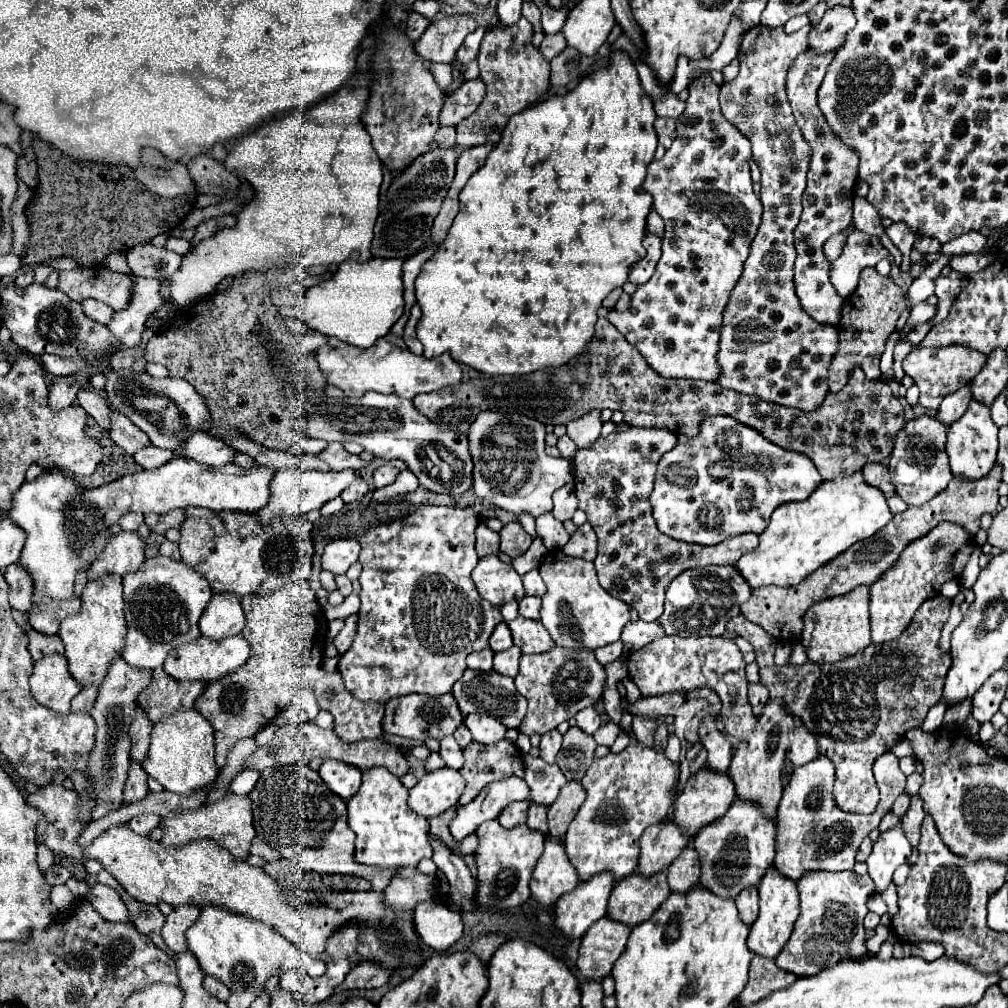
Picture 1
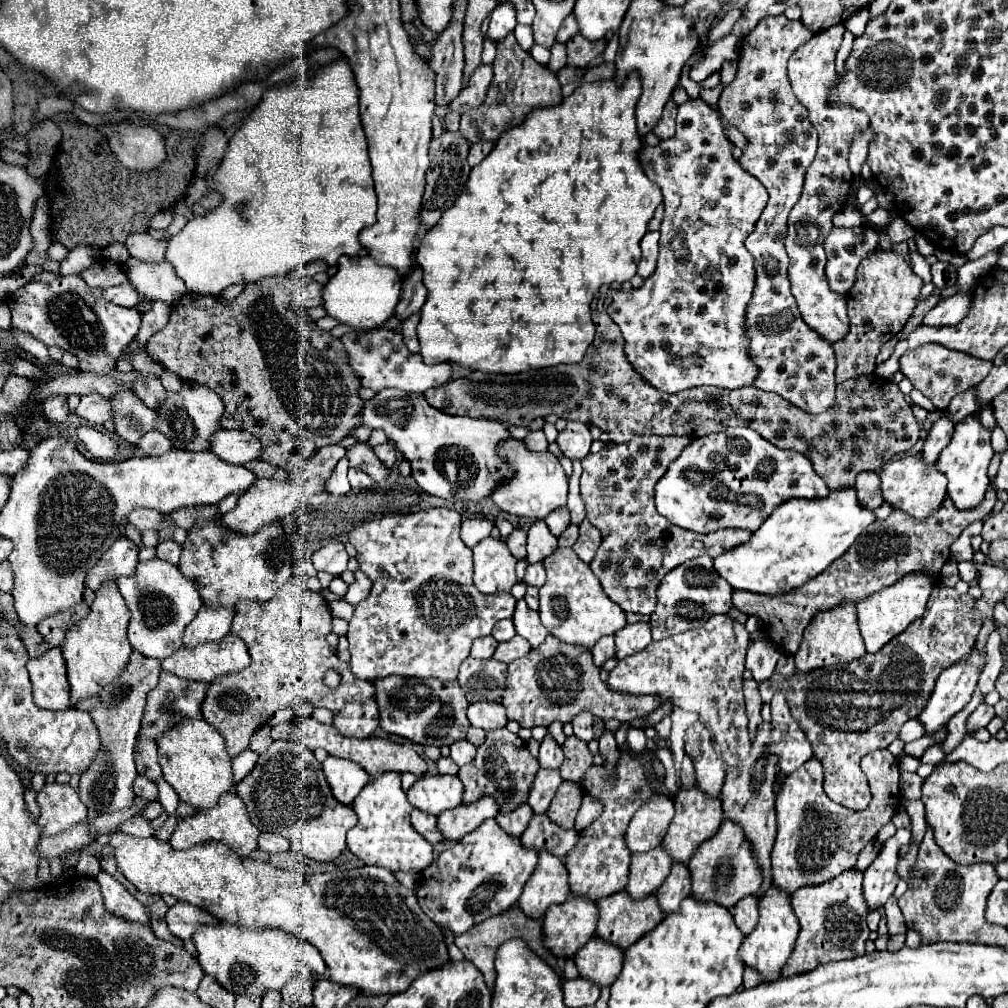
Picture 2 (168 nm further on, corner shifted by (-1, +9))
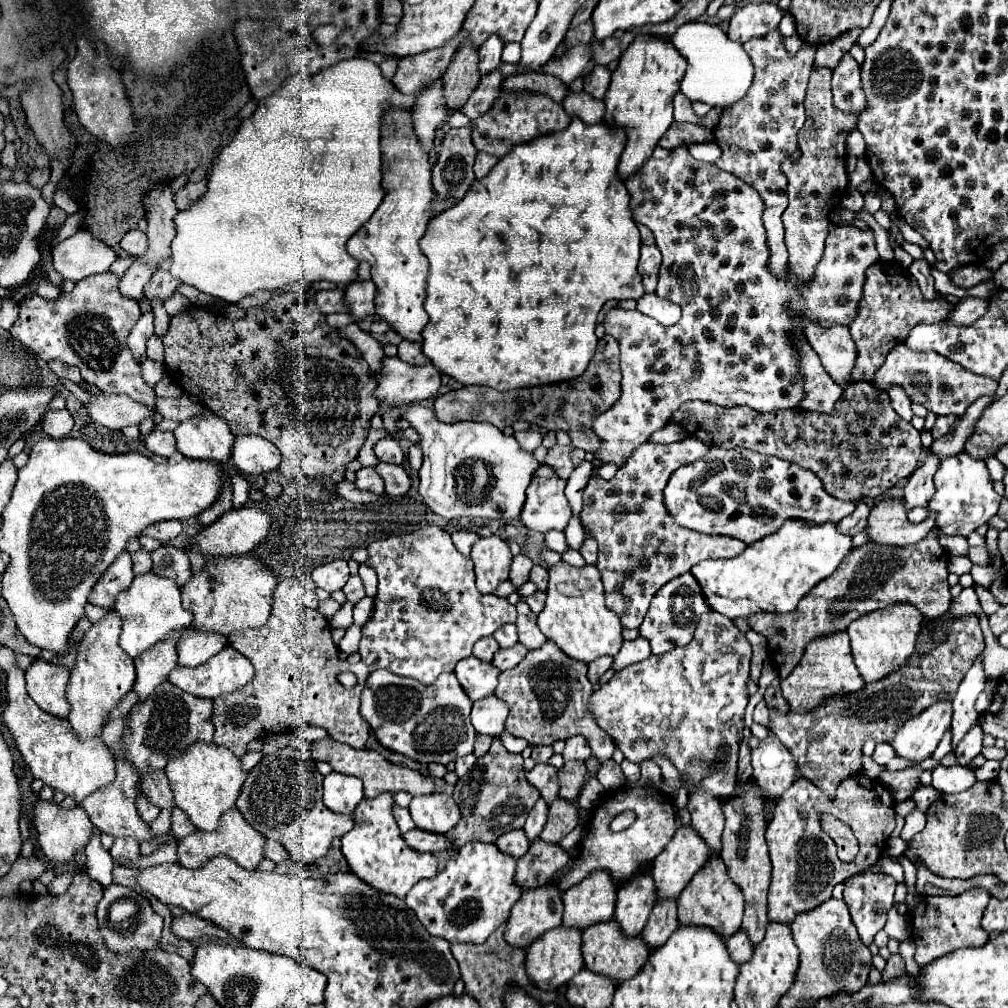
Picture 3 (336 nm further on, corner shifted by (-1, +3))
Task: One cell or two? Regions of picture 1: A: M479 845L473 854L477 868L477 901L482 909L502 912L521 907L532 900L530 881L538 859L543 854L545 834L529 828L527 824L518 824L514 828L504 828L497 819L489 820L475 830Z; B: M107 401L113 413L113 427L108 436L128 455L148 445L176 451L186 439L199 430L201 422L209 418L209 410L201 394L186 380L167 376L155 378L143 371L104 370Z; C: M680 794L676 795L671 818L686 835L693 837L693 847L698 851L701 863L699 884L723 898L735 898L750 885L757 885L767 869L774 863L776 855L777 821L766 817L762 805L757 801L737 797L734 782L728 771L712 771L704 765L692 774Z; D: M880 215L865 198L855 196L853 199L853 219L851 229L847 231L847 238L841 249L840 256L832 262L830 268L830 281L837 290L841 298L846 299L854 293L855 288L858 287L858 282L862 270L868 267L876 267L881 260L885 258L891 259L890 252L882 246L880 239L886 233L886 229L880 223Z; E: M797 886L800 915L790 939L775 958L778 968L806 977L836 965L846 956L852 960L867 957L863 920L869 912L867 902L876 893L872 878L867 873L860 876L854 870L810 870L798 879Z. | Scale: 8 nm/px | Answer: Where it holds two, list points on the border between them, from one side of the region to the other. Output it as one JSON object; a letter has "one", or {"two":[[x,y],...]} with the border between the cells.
{"A":"one","B":{"two":[[114,412],[125,415],[137,425],[147,435],[151,444]]},"C":{"two":[[737,797],[722,815],[704,825],[695,834],[695,837]]},"D":{"two":[[851,227],[853,226],[879,239]]},"E":"one"}

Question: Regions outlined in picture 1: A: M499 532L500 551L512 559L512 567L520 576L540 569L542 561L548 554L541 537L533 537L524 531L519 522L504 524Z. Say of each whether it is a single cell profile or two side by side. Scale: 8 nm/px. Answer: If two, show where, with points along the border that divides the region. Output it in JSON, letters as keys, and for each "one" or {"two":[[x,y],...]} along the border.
{"A":{"two":[[533,537],[525,552],[513,559]]}}

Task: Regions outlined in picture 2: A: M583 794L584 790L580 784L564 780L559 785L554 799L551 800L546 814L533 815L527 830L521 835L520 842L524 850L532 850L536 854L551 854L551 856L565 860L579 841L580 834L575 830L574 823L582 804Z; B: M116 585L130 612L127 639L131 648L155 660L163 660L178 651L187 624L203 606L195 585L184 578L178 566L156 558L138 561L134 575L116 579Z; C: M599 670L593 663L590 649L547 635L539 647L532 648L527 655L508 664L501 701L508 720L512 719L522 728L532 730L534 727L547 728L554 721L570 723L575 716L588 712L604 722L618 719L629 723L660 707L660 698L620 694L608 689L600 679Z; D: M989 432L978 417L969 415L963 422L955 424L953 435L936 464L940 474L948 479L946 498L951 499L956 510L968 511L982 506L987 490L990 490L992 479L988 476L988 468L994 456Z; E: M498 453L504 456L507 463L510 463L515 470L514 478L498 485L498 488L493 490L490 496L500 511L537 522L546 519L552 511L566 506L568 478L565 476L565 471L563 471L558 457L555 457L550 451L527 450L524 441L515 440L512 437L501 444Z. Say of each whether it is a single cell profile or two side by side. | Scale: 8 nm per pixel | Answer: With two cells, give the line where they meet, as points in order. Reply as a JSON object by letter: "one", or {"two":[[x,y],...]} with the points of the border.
{"A":{"two":[[546,813],[556,825],[564,828],[573,828]]},"B":"one","C":"one","D":"one","E":"one"}

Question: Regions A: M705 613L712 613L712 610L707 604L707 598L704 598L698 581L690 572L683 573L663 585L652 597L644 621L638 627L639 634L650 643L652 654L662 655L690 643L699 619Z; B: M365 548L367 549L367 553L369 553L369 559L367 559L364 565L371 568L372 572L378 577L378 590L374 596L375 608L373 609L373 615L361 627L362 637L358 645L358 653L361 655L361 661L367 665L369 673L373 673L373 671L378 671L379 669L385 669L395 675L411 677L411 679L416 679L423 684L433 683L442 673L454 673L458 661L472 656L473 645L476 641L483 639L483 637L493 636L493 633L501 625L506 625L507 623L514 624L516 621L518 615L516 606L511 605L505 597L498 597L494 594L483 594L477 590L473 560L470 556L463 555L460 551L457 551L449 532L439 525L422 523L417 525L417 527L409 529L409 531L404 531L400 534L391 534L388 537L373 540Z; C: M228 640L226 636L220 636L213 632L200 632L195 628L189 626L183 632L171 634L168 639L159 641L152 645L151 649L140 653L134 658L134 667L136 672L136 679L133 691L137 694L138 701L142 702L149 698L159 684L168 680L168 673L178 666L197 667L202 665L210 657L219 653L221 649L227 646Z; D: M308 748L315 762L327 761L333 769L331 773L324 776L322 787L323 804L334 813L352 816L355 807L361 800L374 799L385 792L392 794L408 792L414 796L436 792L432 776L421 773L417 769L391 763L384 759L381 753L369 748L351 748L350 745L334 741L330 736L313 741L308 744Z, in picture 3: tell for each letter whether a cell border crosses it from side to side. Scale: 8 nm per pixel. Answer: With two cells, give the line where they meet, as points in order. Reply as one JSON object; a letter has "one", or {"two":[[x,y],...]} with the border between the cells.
{"A":"one","B":"one","C":{"two":[[182,632],[175,642],[176,663],[178,665]]},"D":{"two":[[332,771],[335,770],[355,776],[363,784],[364,797]]}}

